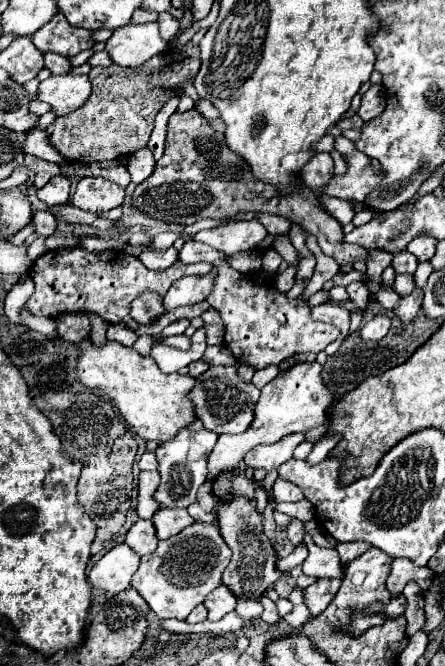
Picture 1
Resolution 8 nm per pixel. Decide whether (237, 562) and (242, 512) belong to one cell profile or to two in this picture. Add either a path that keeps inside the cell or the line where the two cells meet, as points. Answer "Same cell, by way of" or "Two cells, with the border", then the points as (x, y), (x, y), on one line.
Same cell, by way of (233, 543)

